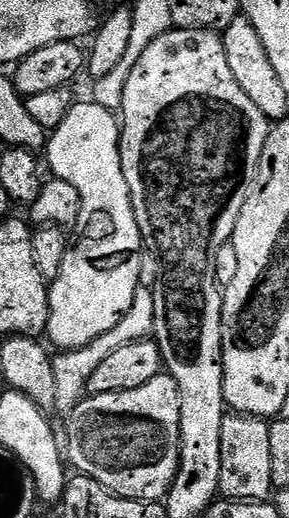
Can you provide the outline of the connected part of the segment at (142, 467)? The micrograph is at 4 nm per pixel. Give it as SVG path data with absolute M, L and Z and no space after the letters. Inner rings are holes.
M159 375L144 387L136 387L132 391L120 391L119 393L109 393L108 395L87 396L69 410L70 422L66 425L66 441L64 437L64 453L69 464L74 465L79 474L83 477L91 477L96 483L100 483L108 493L113 493L116 497L123 497L129 501L156 501L161 502L169 493L174 476L178 470L178 444L180 443L180 395L176 383L169 375Z

